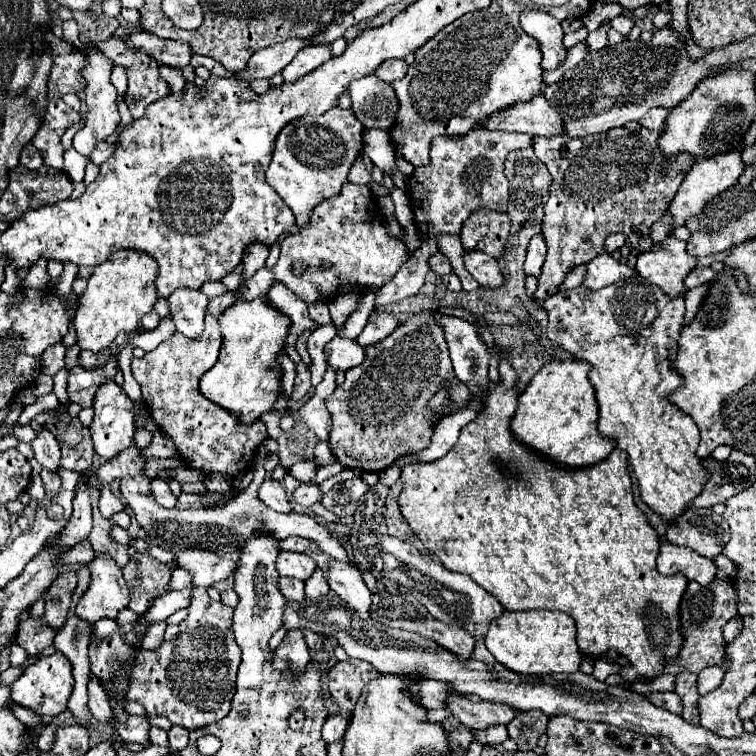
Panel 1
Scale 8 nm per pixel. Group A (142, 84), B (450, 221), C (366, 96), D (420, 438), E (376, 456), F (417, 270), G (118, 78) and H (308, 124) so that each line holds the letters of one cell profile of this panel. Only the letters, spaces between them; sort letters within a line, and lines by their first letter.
A
B F
C
D E
G
H

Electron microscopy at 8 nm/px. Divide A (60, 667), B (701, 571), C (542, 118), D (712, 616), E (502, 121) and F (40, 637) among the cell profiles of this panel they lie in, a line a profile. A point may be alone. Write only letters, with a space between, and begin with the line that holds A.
A
B
C E
D
F

